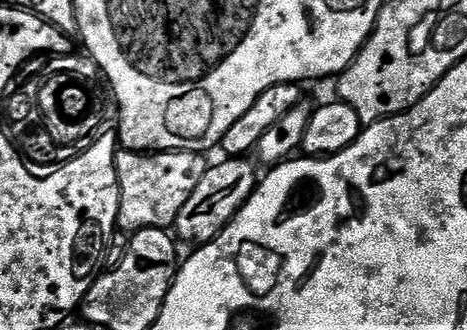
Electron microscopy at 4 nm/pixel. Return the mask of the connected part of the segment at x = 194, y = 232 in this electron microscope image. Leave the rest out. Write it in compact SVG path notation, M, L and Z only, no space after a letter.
M246 157L222 159L219 165L211 164L207 168L204 179L200 179L200 187L196 187L188 203L180 207L176 230L183 242L191 241L191 246L201 247L225 234L231 222L241 214L242 206L255 196L258 188L260 173L254 170L255 162L251 161Z

